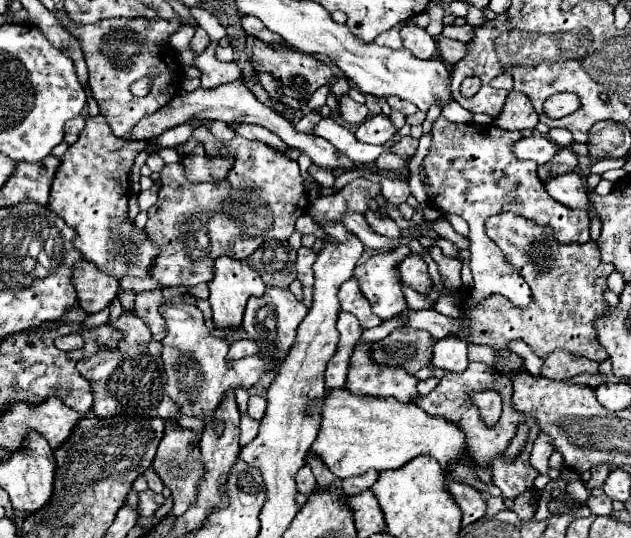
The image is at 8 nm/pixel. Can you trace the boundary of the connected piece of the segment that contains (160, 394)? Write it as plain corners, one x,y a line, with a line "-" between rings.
130,311
114,321
108,321
114,329
122,333
116,349
98,349
90,359
76,363
76,369
88,377
94,393
92,411
96,417
112,417
118,413
144,415
144,417
162,417
174,419
180,415
180,405
174,403
166,393
166,377
162,365
162,343
152,339
150,329

